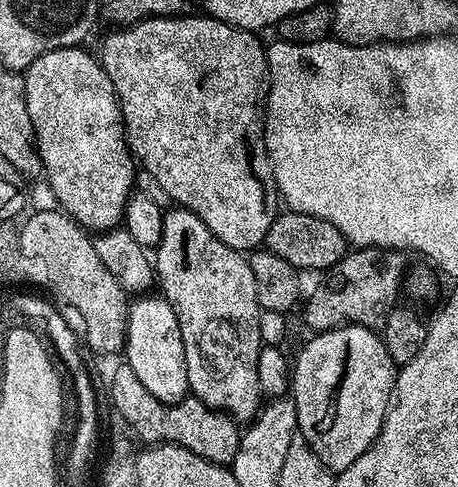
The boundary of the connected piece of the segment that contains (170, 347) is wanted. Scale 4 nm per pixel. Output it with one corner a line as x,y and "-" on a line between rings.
138,295
129,302
130,314
126,316
126,344
124,361
136,371
136,379
152,391
156,399
169,405
182,401
190,393
188,371
184,363
184,339
180,339
180,323
176,311
161,295

